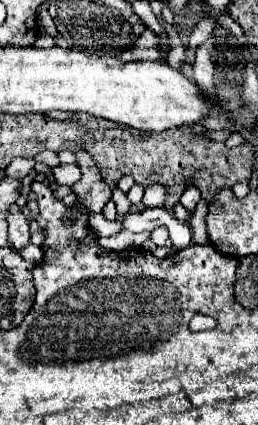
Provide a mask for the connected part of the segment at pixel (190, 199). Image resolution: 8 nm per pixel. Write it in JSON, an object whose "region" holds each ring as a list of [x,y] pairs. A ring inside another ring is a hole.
{"region":[[[188,187],[186,193],[184,193],[182,199],[180,199],[180,203],[184,205],[184,209],[186,209],[188,213],[194,213],[194,207],[196,207],[198,201],[200,201],[200,191],[196,191],[196,187]]]}

